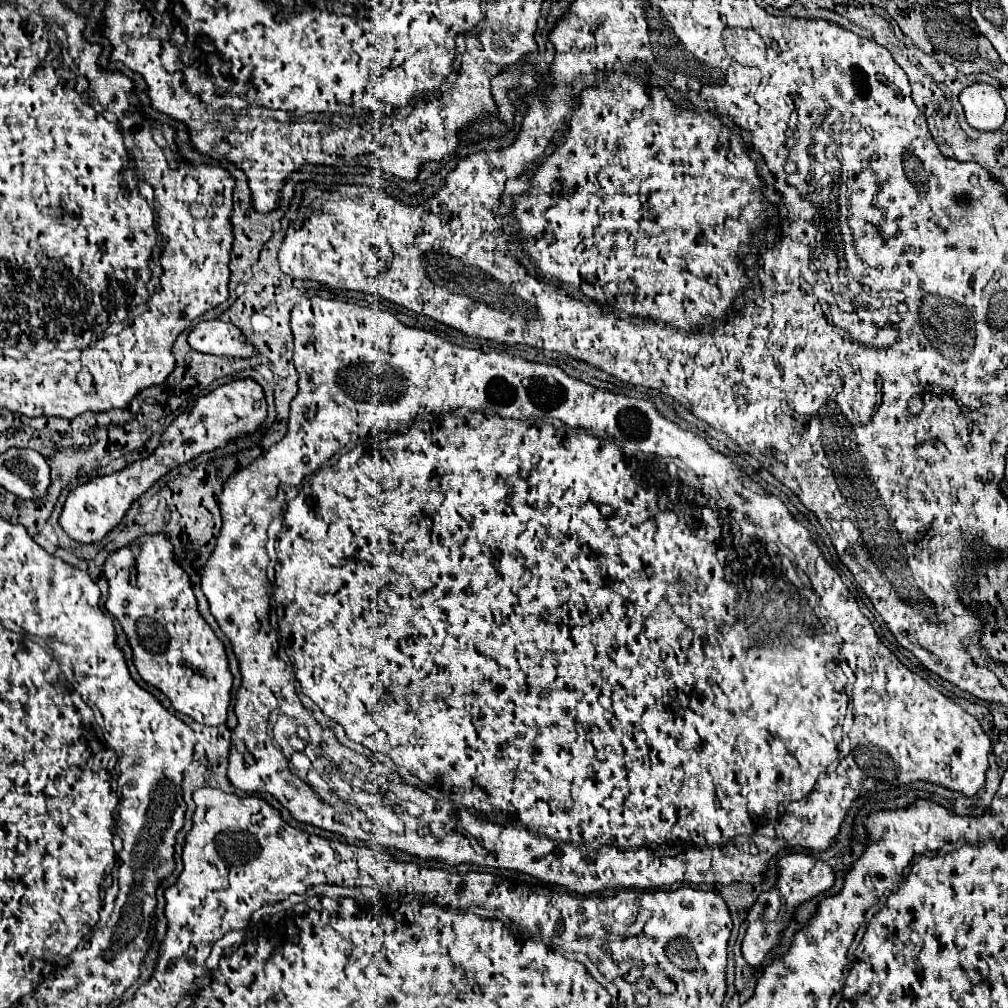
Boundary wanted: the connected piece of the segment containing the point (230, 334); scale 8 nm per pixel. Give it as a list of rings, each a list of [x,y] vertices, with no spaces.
[[[220,319],[200,321],[188,333],[188,345],[198,353],[210,353],[210,355],[240,357],[240,359],[258,355],[258,349],[244,337],[240,327],[224,323]]]

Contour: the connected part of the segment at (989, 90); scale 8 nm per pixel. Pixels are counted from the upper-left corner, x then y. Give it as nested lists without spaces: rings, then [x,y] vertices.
[[[988,83],[966,87],[960,95],[960,103],[968,125],[978,131],[998,131],[1006,121],[1006,105],[1000,93]]]

